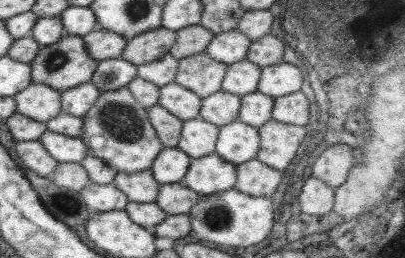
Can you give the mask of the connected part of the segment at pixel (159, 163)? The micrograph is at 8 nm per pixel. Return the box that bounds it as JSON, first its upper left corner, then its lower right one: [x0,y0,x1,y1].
[149,147,192,185]

